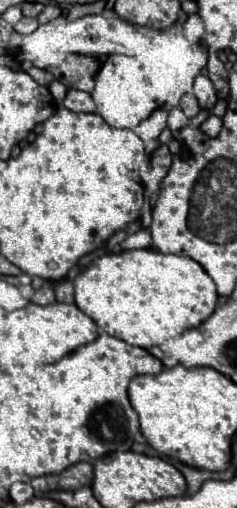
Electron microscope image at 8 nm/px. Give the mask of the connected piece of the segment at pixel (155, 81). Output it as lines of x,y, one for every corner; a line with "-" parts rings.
149,26
135,30
145,36
147,52
137,56
111,54
99,66
95,74
95,88
91,98
97,106
97,114
113,128
137,128
145,118
159,110
165,100
180,100
185,94
193,94
193,82
207,64
207,46
185,38
171,38
169,28
157,31

